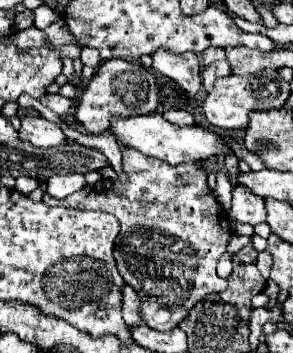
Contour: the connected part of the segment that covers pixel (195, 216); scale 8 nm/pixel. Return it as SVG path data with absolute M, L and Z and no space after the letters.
M124 149L124 171L128 173L126 181L102 179L96 185L86 185L78 193L66 199L54 199L48 193L43 195L46 205L64 205L78 209L100 209L112 213L120 221L120 237L116 239L114 259L118 263L120 275L142 299L142 317L148 327L156 331L170 331L182 319L188 317L190 309L210 293L220 293L226 289L226 281L216 275L216 265L220 255L226 249L226 243L232 235L230 221L224 213L224 207L212 195L212 189L206 183L206 171L194 163L168 165L166 161L156 161L154 157L144 157L136 149Z

